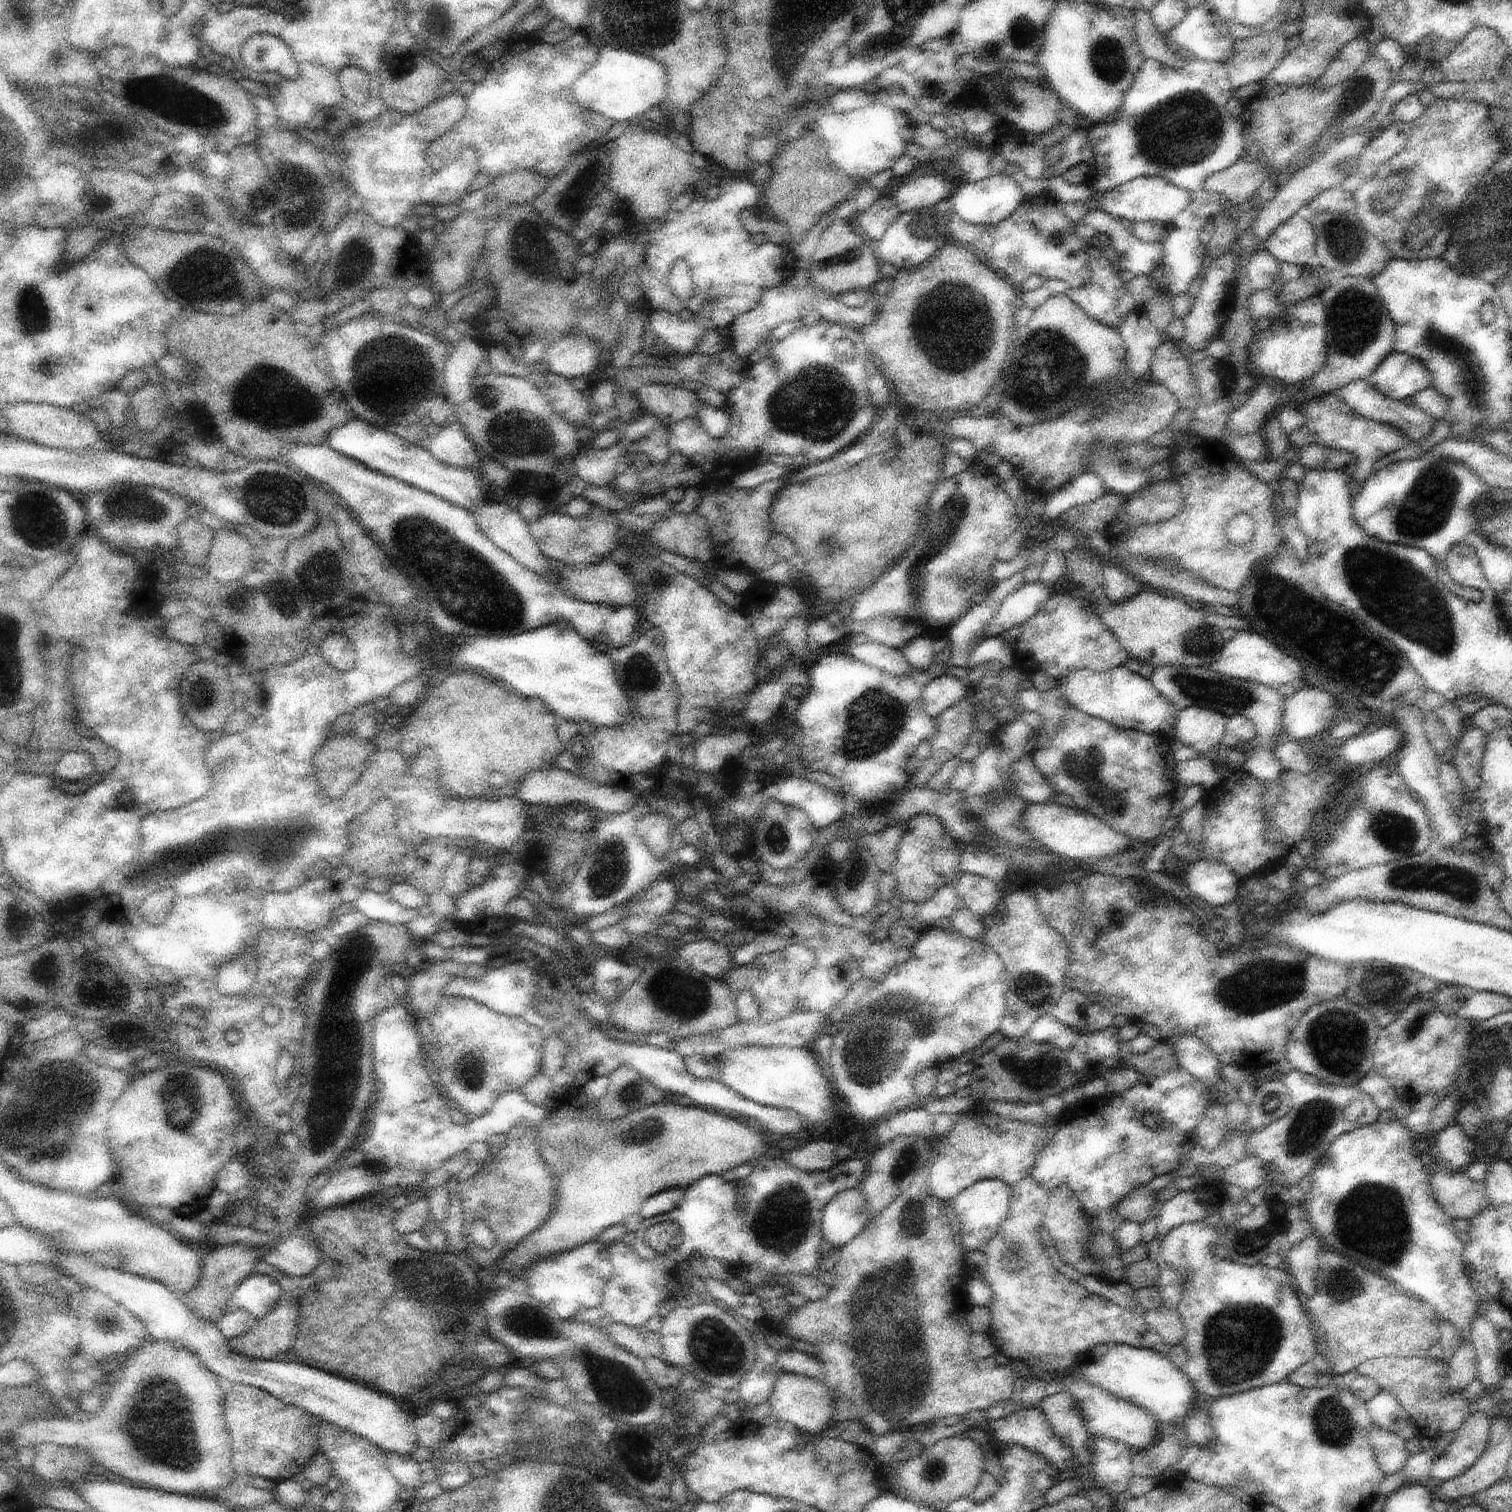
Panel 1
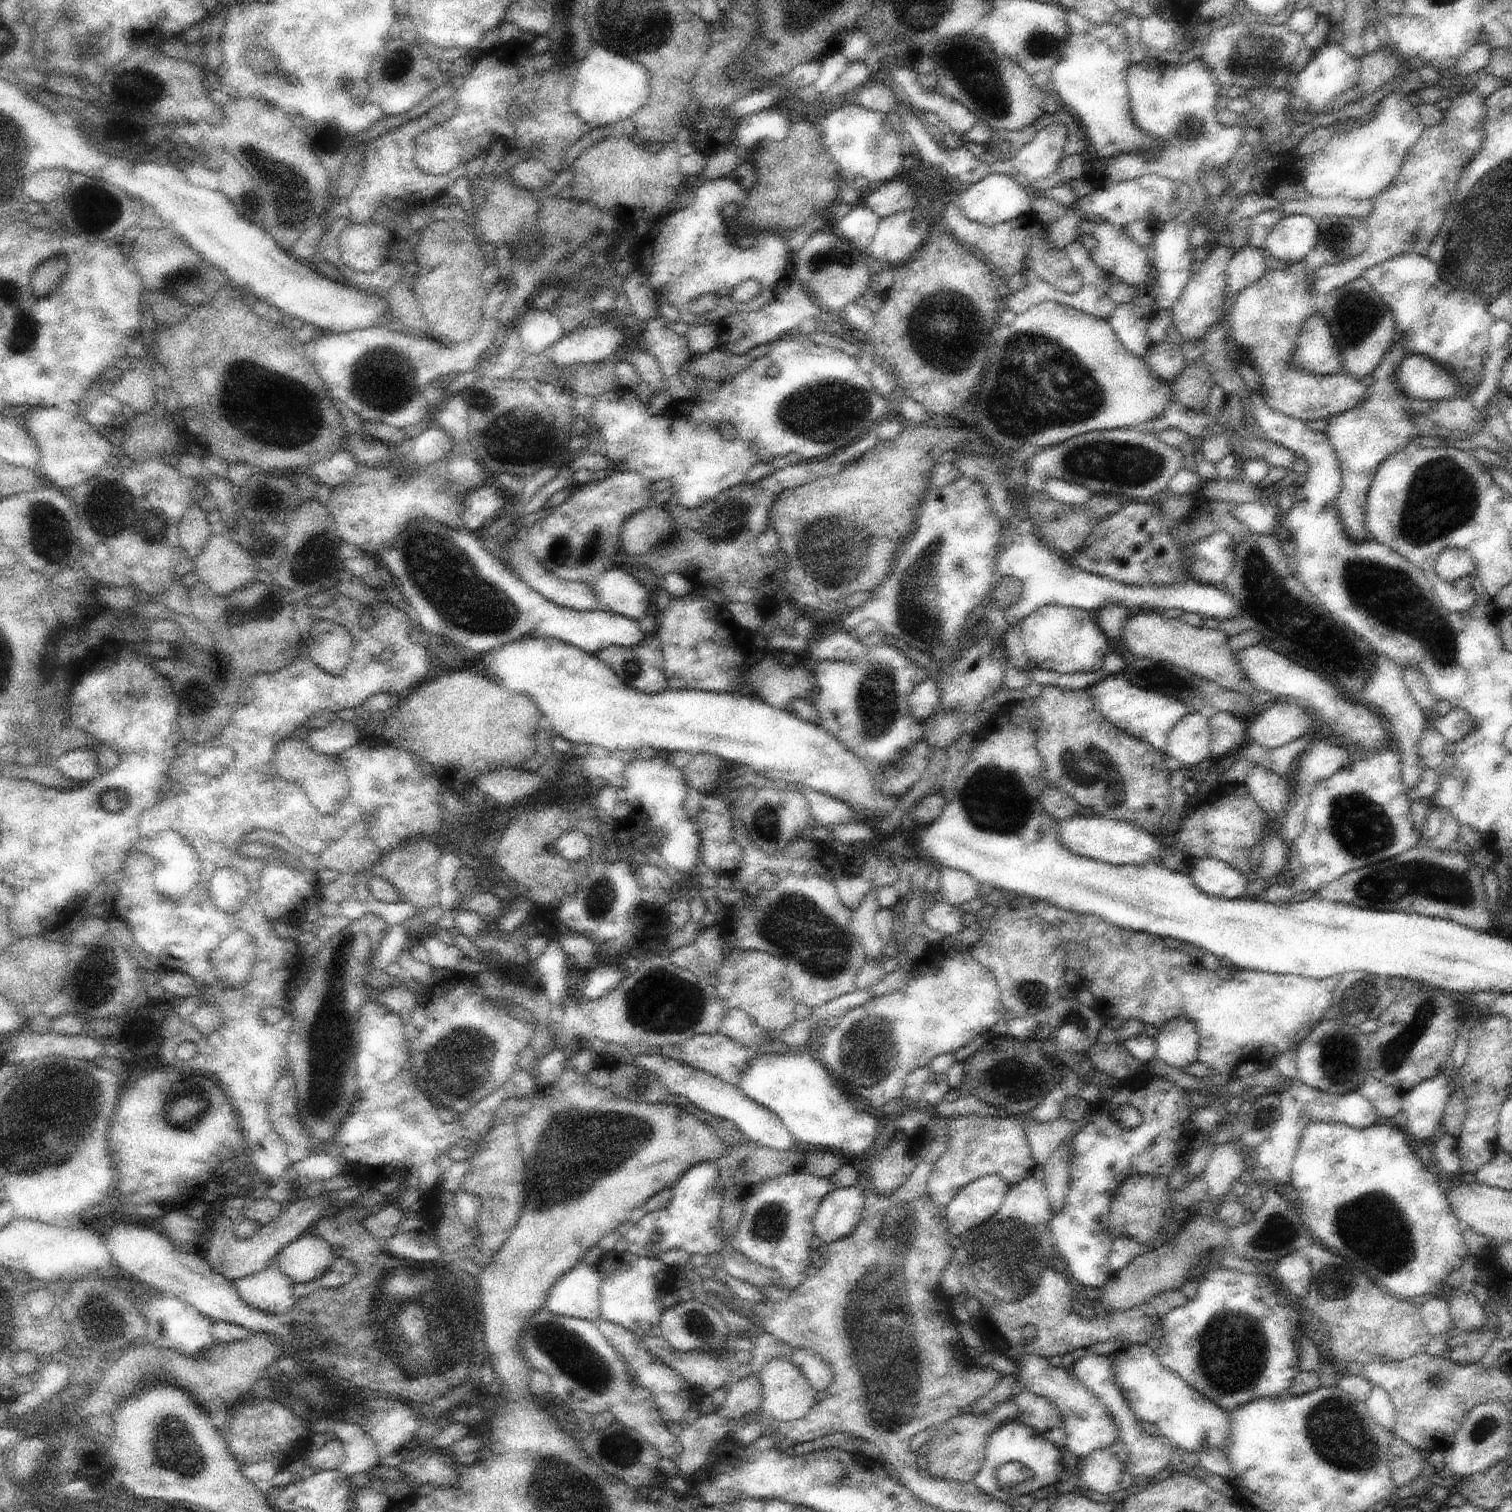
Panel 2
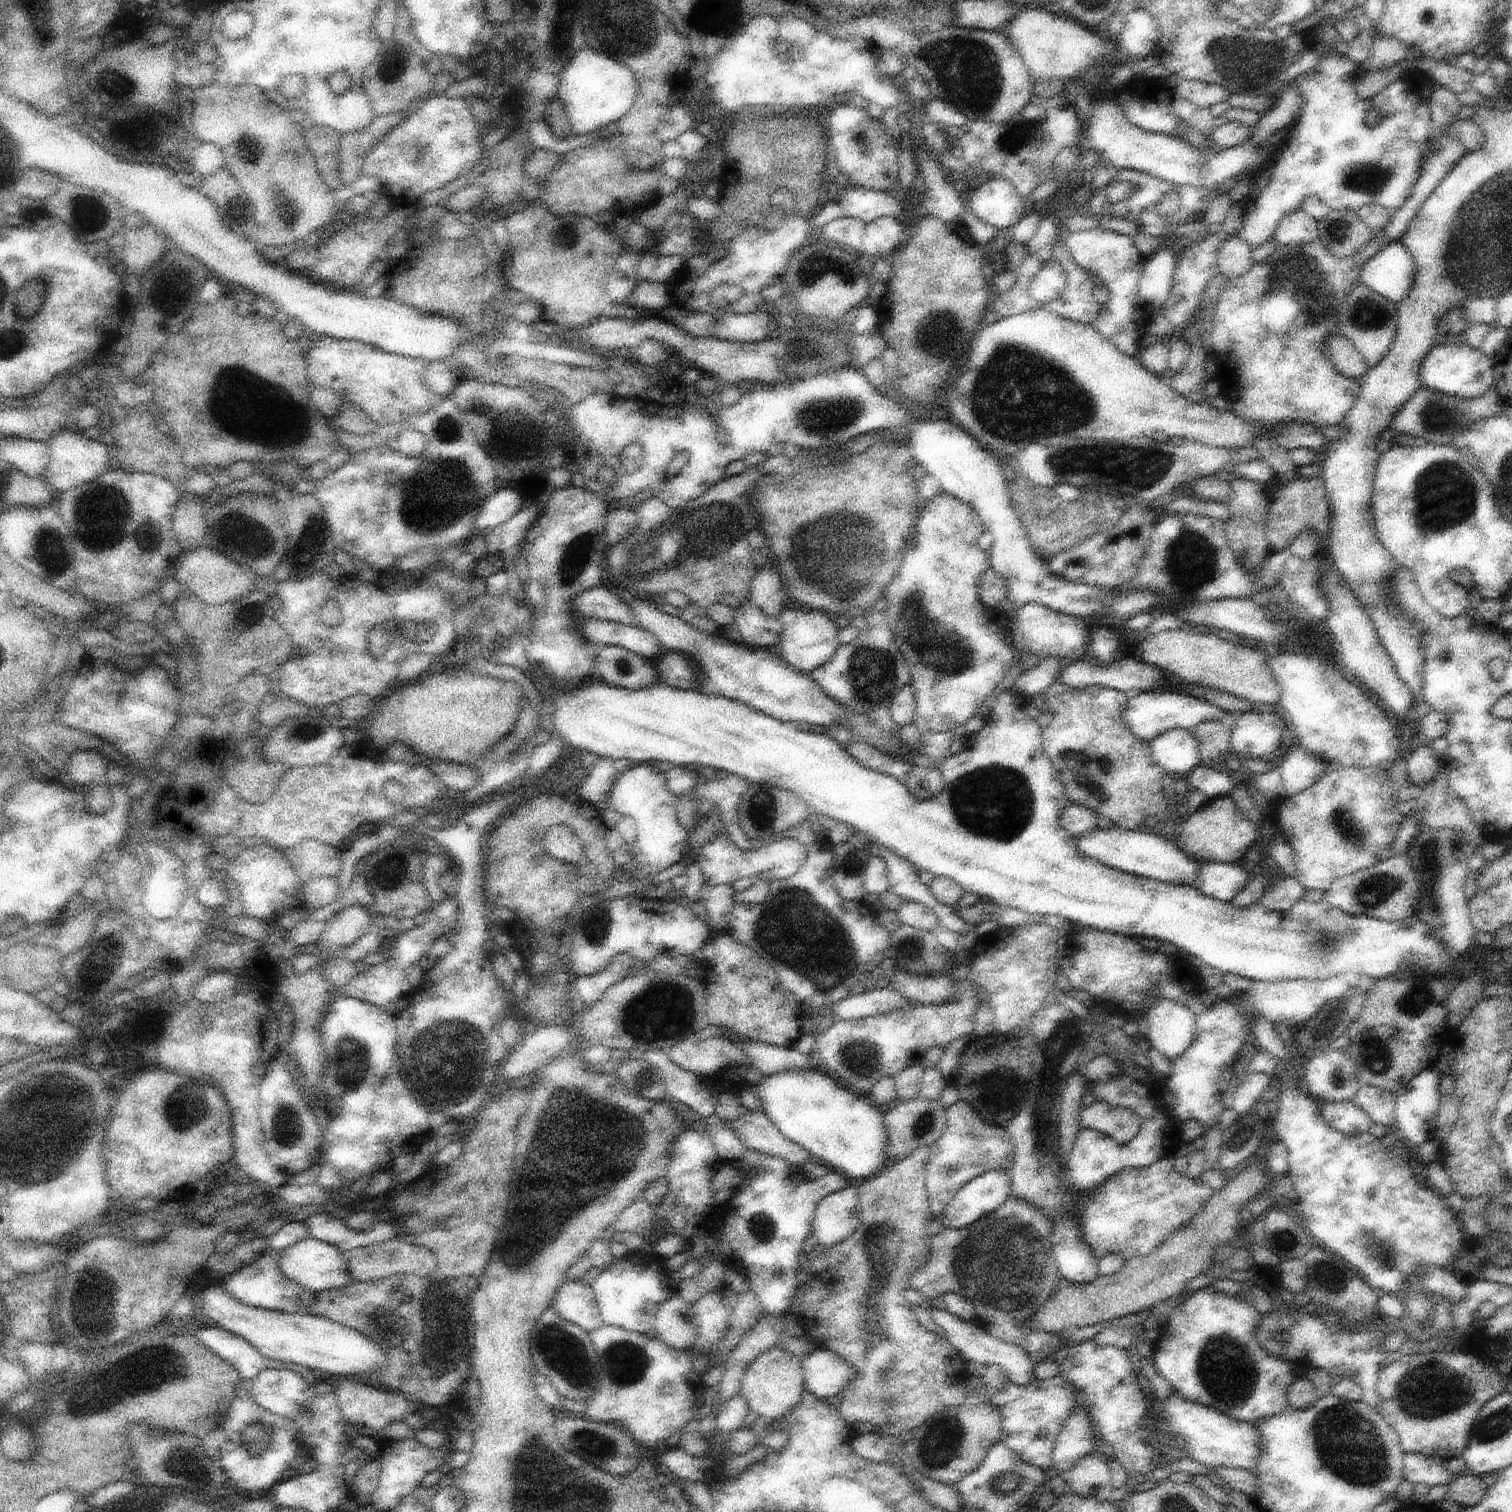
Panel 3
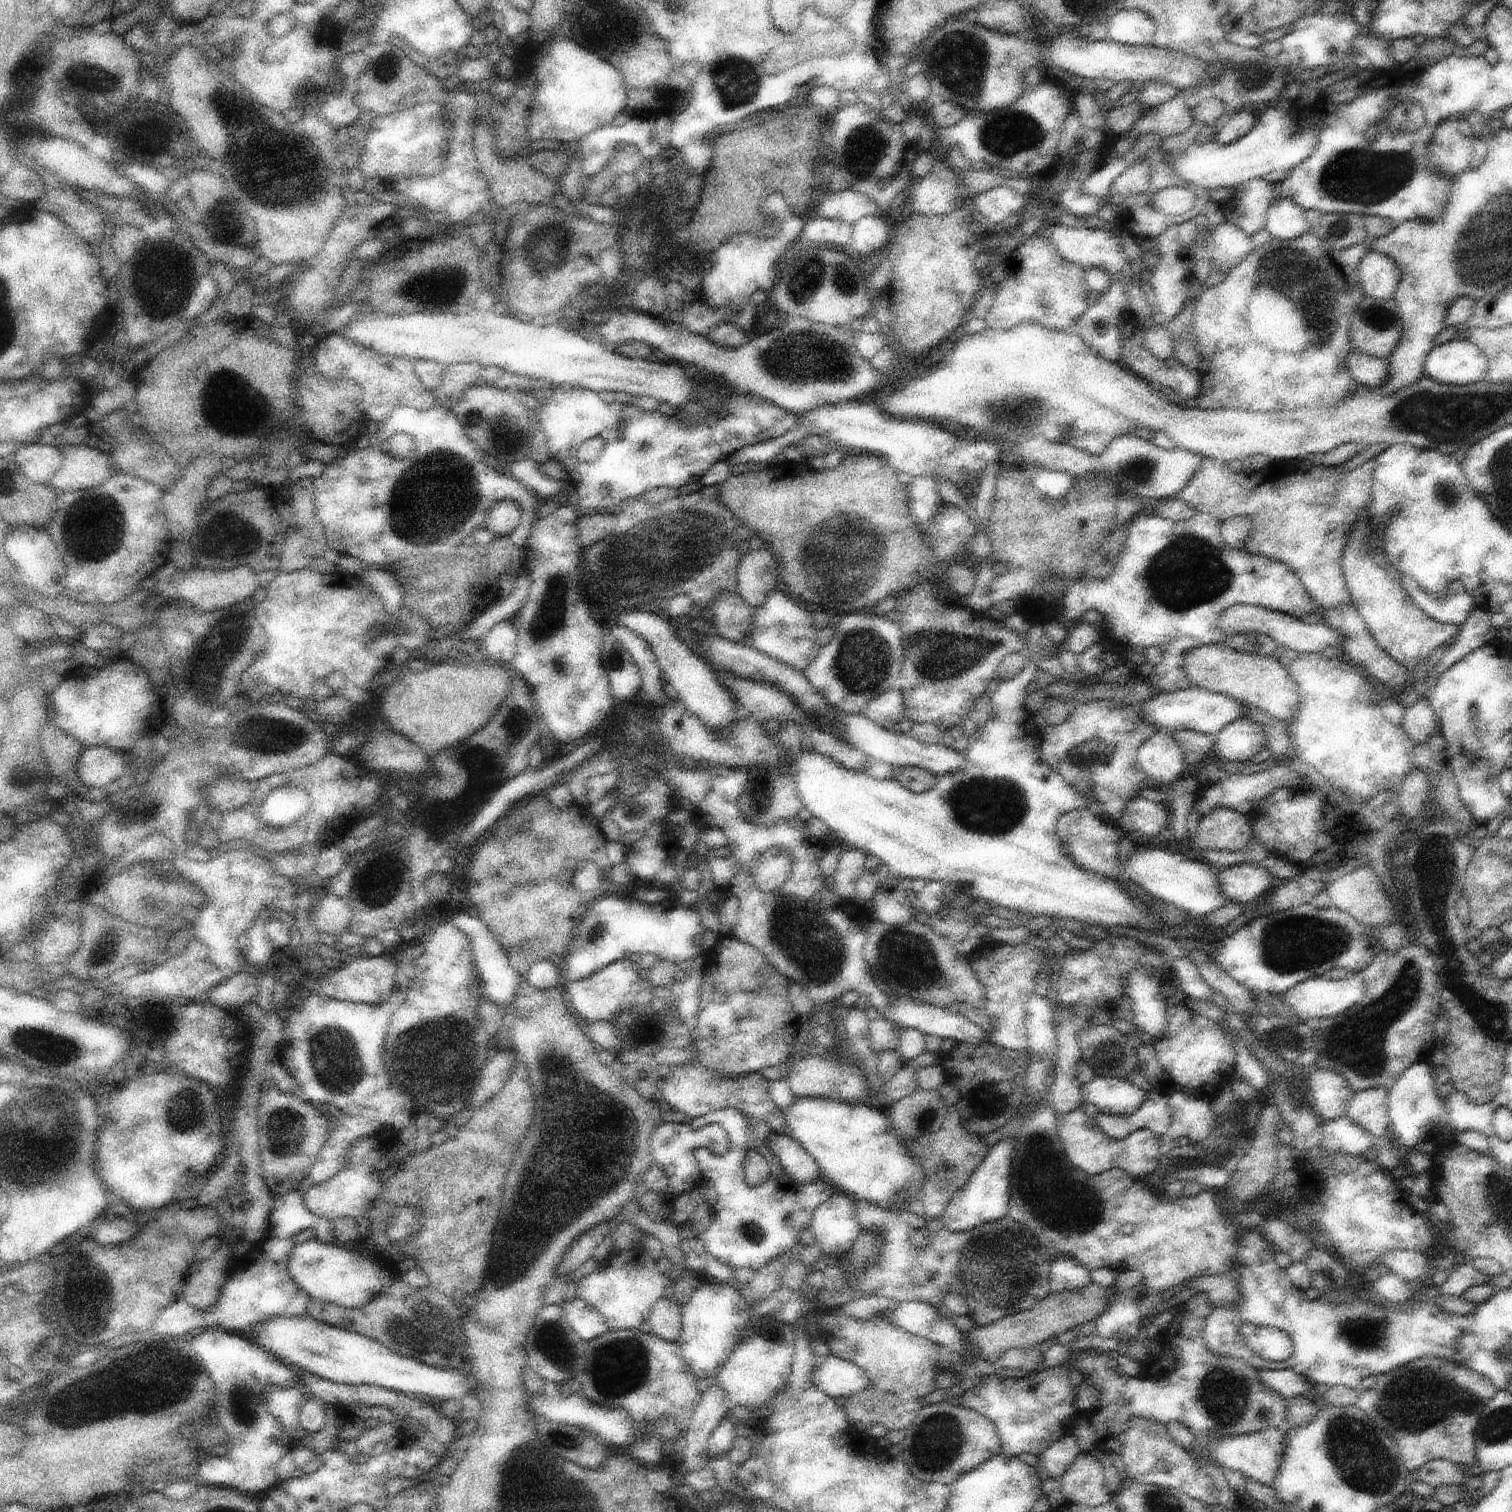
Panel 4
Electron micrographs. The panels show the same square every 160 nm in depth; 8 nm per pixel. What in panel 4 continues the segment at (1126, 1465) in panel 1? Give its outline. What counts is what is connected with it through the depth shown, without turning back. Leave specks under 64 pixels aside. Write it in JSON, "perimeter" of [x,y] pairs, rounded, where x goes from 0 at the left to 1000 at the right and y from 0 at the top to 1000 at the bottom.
{"perimeter":[[[716,960],[704,974],[702,986],[708,995],[726,997],[736,991],[731,979],[731,972],[726,962]]]}

